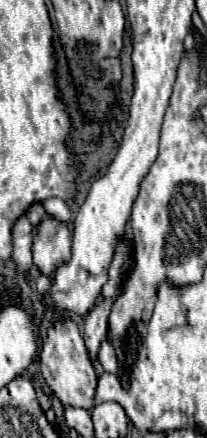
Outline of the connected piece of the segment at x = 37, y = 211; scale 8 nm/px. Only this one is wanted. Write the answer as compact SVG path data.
M33 204L33 206L27 210L27 218L31 220L31 224L33 224L33 226L37 226L37 224L41 224L41 220L51 218L51 214L47 214L47 212L45 212L43 204Z

